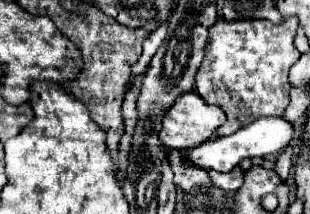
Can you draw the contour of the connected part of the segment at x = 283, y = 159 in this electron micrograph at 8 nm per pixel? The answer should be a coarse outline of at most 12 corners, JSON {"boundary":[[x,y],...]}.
{"boundary":[[291,147],[277,157],[275,171],[283,181],[293,165]]}

